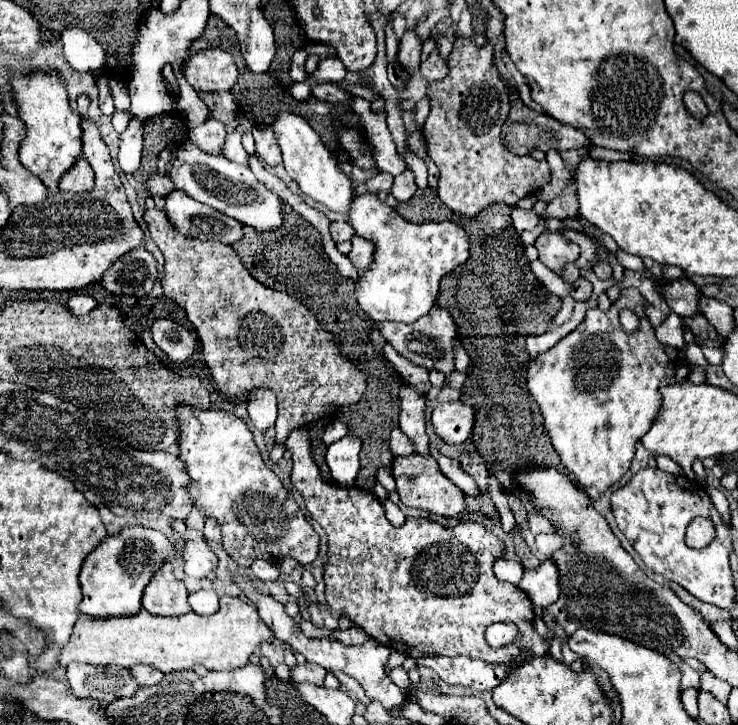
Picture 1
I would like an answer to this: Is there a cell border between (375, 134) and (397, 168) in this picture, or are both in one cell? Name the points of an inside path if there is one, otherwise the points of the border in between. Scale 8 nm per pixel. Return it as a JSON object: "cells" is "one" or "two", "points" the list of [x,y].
{"cells":"one","points":[[387,150]]}

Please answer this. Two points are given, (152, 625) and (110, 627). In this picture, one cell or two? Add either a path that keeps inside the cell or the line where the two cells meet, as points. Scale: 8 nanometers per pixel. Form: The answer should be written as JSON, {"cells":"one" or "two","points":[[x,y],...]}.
{"cells":"one","points":[[131,627]]}

